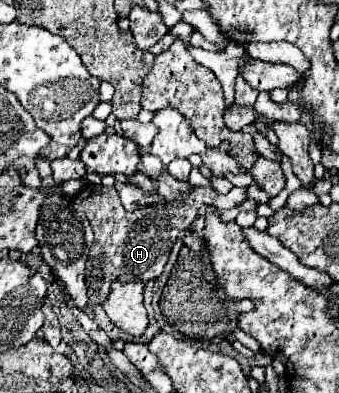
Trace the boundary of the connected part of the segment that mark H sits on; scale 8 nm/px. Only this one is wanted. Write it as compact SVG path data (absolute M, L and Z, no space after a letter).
M86 184L74 196L72 206L86 214L94 230L94 244L92 244L92 250L88 252L88 266L86 266L86 286L88 286L90 304L102 304L114 280L148 282L152 278L158 278L168 262L172 246L178 240L178 234L190 228L202 204L216 204L220 208L232 208L244 200L246 200L244 188L234 188L230 194L220 198L220 194L214 188L198 186L186 200L178 204L164 202L164 204L150 206L144 210L126 212L114 188Z

